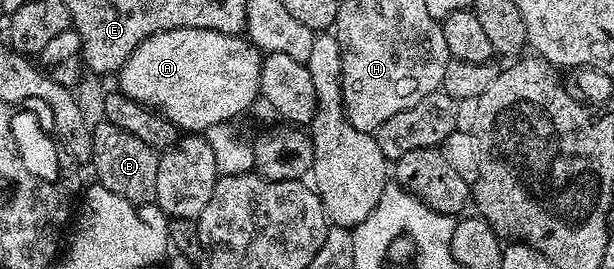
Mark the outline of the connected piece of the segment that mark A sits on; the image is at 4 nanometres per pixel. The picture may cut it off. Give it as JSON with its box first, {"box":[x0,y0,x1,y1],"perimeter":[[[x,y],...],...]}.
{"box":[115,29,263,134],"perimeter":[[[172,29],[171,31],[163,31],[162,33],[153,33],[147,39],[143,39],[143,43],[139,43],[139,47],[135,47],[135,51],[131,51],[131,55],[127,59],[127,63],[123,63],[123,67],[116,74],[115,80],[118,81],[120,92],[125,93],[131,99],[135,99],[141,105],[146,105],[155,113],[160,113],[166,117],[171,123],[177,125],[178,130],[184,131],[186,134],[204,134],[207,127],[215,127],[215,123],[223,123],[224,121],[232,122],[233,117],[237,117],[240,113],[245,113],[253,105],[253,100],[258,100],[261,91],[261,63],[263,54],[260,49],[256,49],[252,43],[241,35],[232,33],[220,33],[219,31],[211,31],[210,29]]]}

